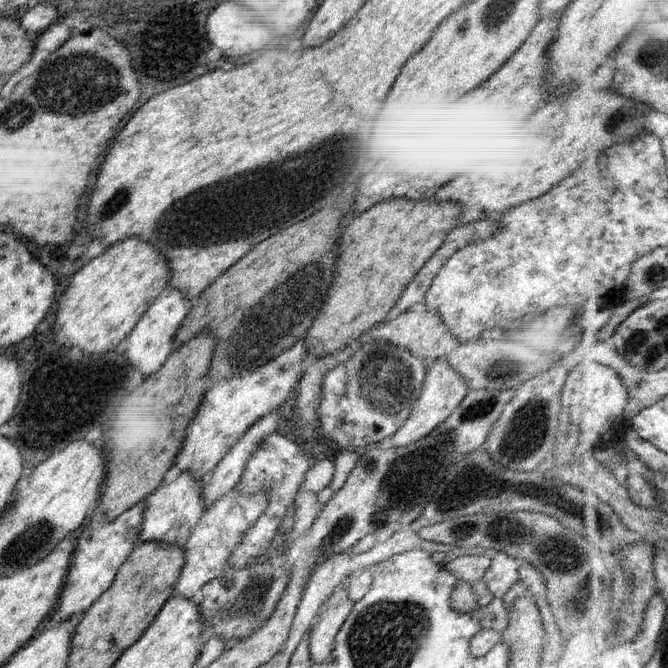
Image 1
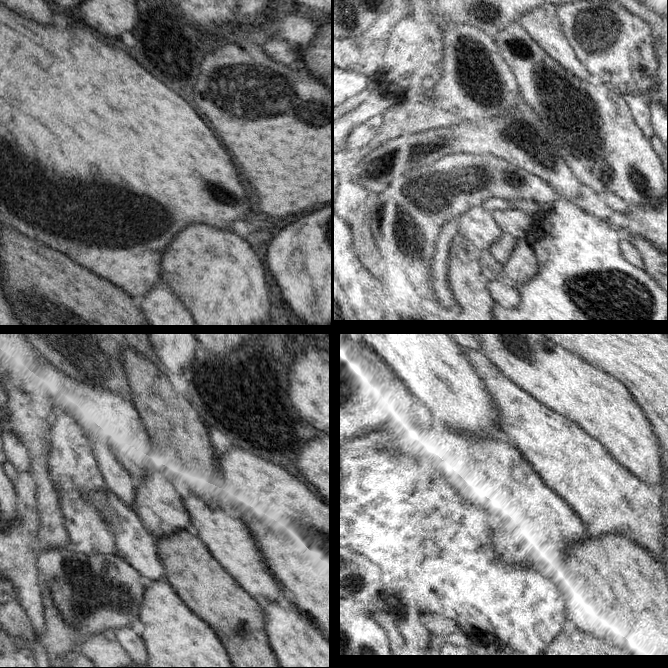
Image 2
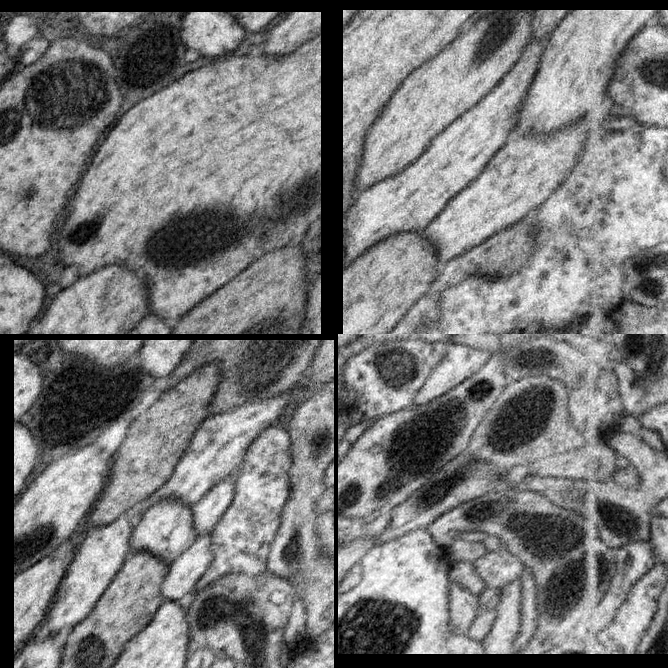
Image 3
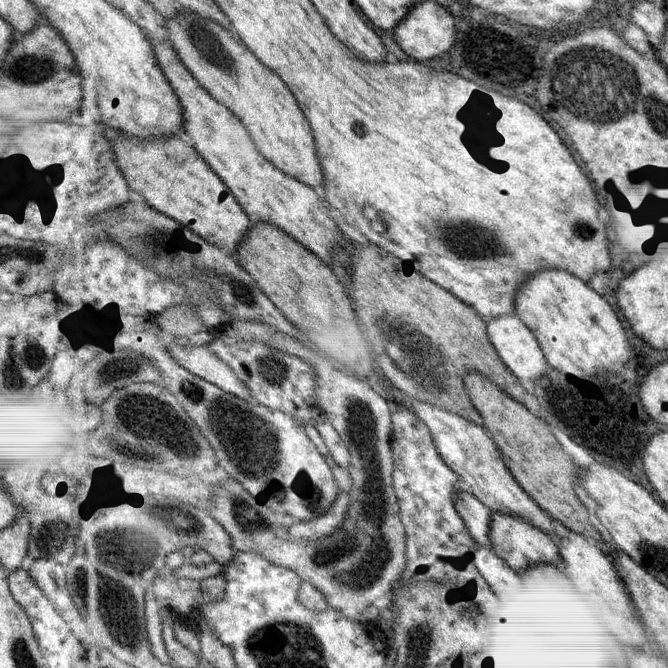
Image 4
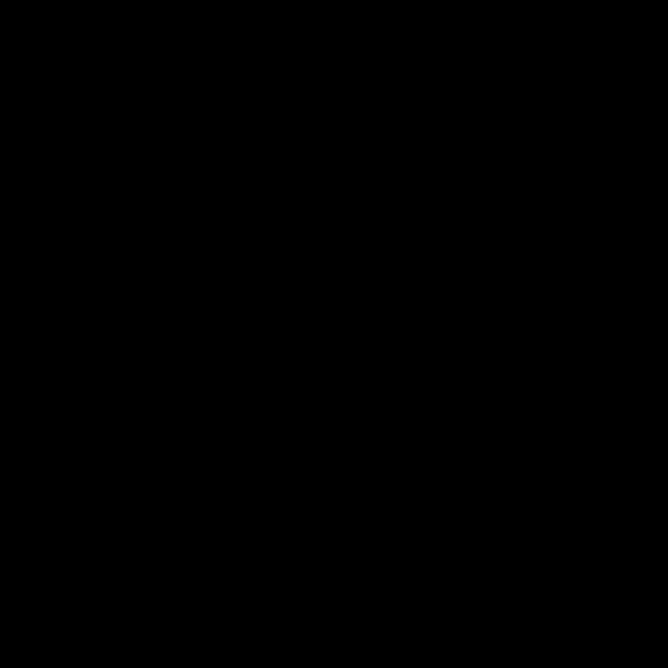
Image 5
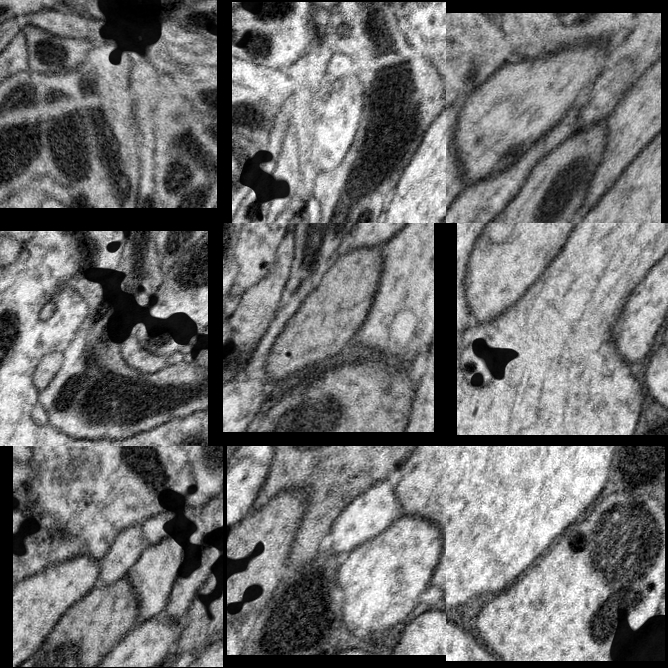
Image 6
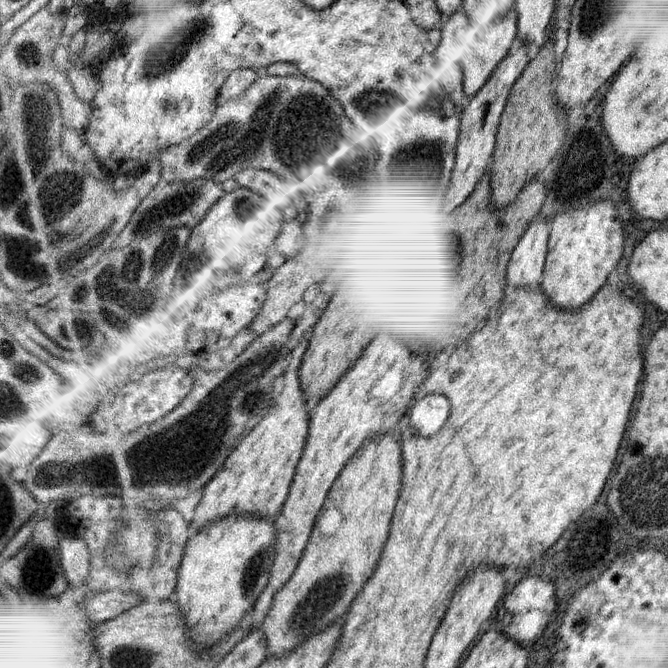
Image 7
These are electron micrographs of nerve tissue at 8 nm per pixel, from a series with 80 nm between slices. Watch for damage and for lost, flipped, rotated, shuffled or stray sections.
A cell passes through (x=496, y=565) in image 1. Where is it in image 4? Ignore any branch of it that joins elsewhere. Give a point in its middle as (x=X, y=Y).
(x=285, y=662)

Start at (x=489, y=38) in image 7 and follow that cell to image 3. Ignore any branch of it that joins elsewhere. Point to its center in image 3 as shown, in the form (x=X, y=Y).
(x=167, y=530)

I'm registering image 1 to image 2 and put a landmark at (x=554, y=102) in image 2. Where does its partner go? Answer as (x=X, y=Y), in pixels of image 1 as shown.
(x=437, y=461)

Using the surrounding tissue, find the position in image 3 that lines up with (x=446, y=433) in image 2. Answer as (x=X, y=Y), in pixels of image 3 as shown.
(x=587, y=111)

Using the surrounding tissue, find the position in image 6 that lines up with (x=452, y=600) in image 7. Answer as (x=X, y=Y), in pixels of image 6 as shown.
(x=616, y=316)

